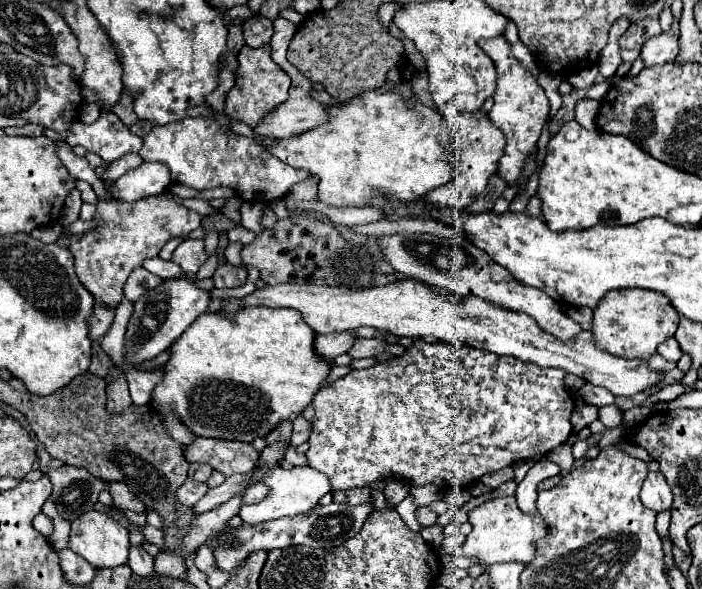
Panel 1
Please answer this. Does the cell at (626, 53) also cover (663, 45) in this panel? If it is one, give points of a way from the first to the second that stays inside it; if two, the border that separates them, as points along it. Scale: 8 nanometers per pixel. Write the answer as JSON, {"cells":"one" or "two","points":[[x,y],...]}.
{"cells":"two","points":[[640,56],[643,45],[648,40],[651,40],[651,37],[659,36],[659,33],[662,30]]}

